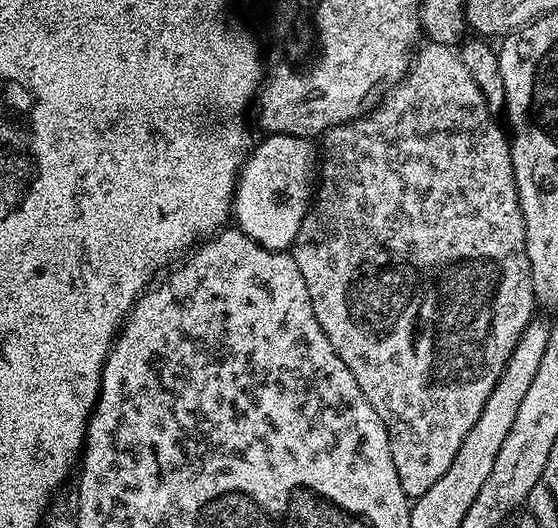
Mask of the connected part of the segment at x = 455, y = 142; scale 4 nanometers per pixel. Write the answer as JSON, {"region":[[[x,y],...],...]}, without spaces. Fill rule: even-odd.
{"region":[[[425,42],[415,52],[404,80],[368,114],[332,127],[323,136],[318,186],[298,229],[298,237],[290,248],[298,269],[302,269],[302,281],[306,281],[306,289],[310,289],[310,301],[314,305],[318,325],[322,325],[330,345],[334,345],[338,357],[346,361],[346,369],[354,373],[358,389],[362,389],[366,401],[374,405],[378,417],[382,417],[386,425],[394,469],[398,469],[398,481],[402,481],[402,489],[410,497],[426,493],[426,489],[430,489],[430,485],[434,485],[434,481],[450,469],[450,461],[454,461],[466,433],[474,429],[474,421],[482,417],[486,399],[494,385],[498,385],[498,377],[502,377],[526,325],[534,318],[530,257],[526,257],[526,221],[520,208],[512,148],[505,128],[500,128],[496,122],[486,105],[482,89],[478,89],[474,77],[470,77],[470,69],[462,65],[459,54],[444,43]]]}

